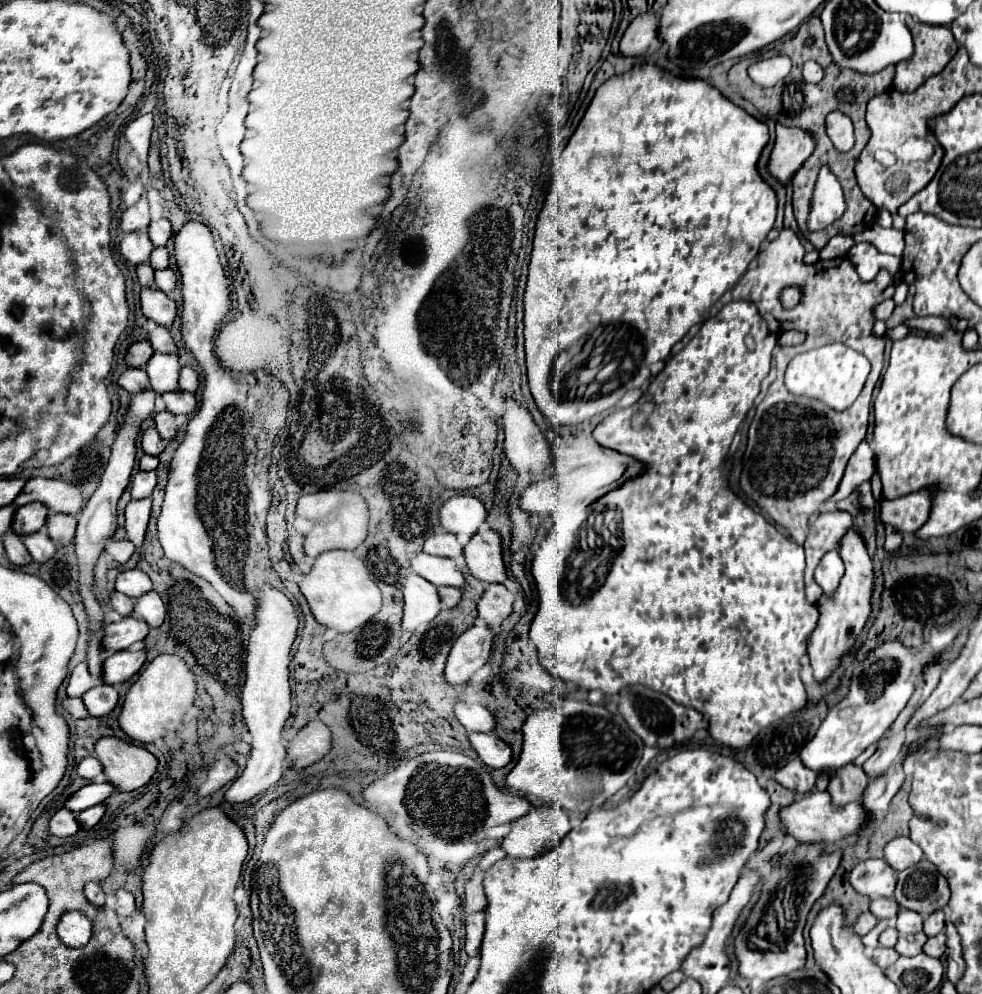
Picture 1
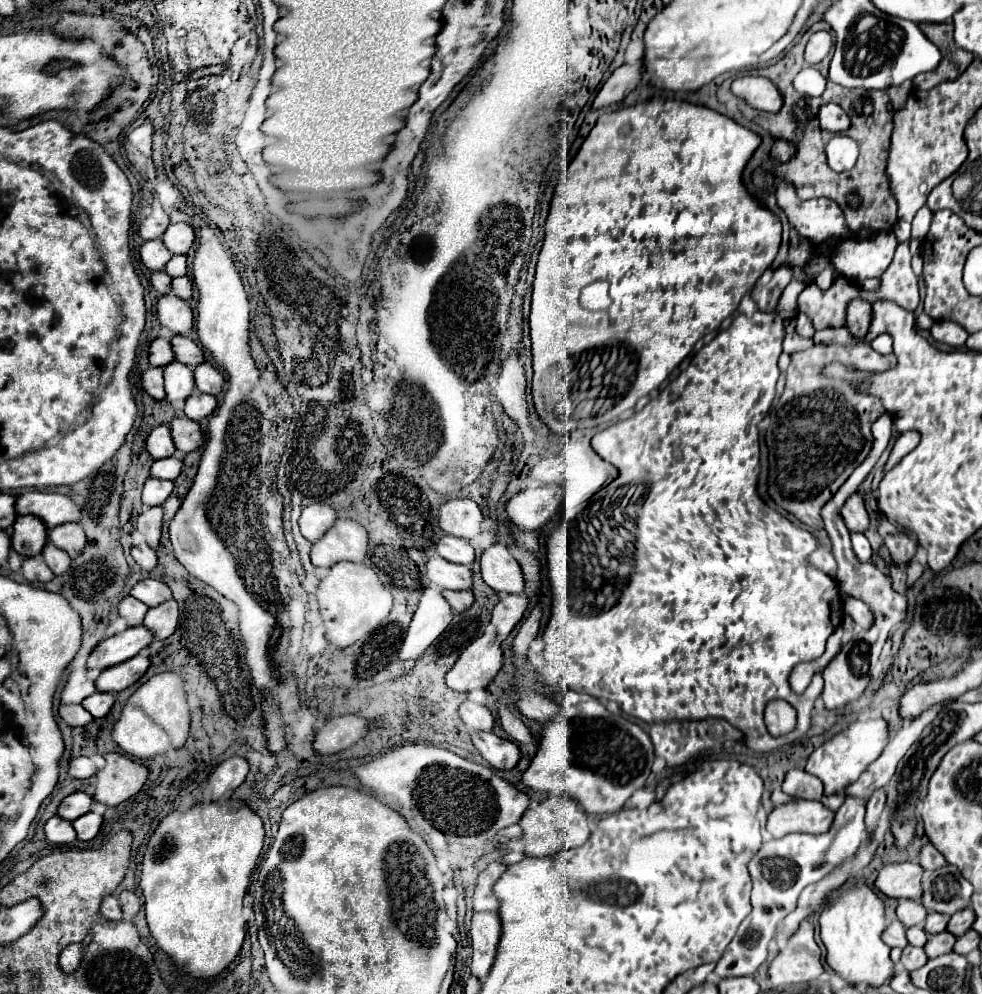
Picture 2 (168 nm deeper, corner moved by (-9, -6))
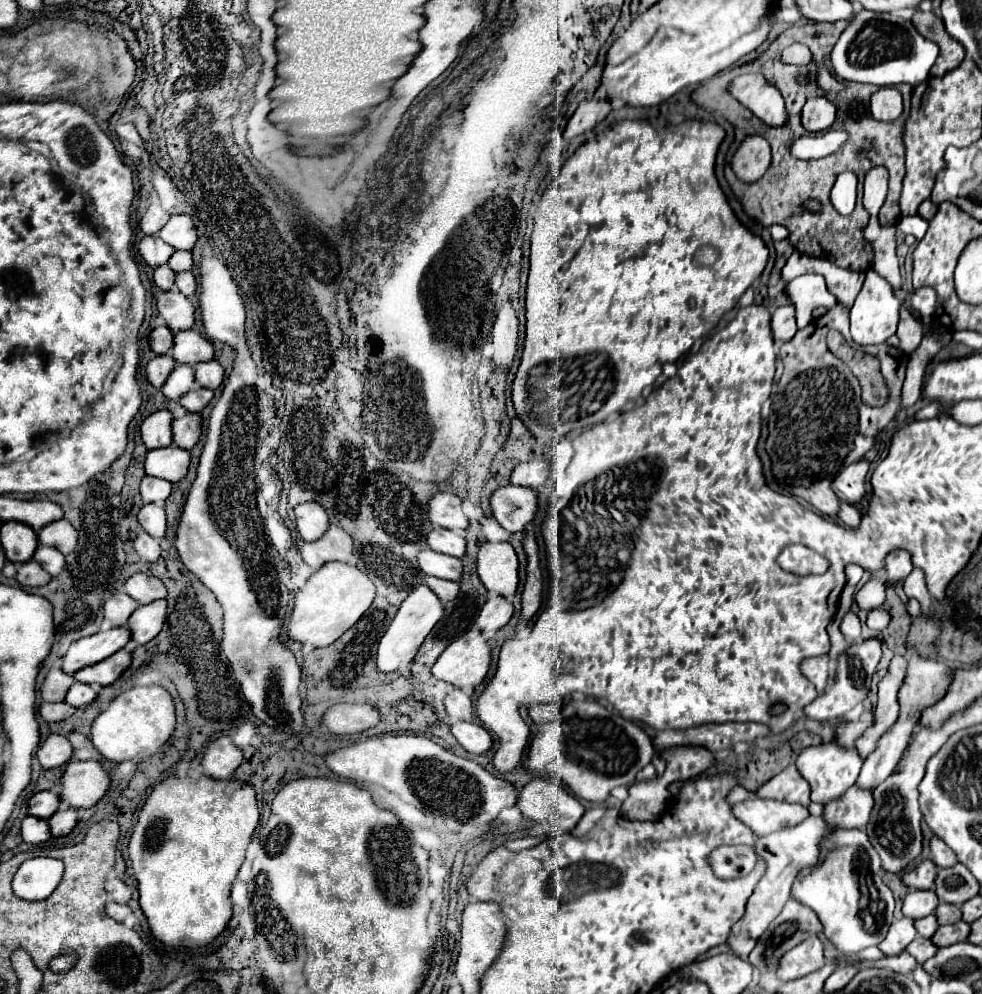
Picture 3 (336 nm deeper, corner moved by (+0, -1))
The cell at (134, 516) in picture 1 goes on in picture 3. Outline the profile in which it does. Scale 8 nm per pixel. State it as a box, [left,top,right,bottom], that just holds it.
[137,503,165,539]

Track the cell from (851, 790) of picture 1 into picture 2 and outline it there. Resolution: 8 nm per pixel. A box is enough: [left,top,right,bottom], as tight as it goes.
[714,796,866,978]

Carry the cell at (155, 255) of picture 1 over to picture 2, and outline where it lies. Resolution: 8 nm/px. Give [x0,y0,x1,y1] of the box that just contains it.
[166,256,186,278]

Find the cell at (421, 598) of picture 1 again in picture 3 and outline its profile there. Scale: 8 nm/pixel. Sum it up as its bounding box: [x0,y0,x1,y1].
[377,585,443,673]

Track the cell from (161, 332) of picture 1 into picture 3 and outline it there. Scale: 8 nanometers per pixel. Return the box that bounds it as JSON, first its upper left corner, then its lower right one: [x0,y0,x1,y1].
[171,331,213,365]

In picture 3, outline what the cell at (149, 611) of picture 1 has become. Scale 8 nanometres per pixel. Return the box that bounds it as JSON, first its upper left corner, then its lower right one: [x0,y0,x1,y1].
[129,601,167,645]

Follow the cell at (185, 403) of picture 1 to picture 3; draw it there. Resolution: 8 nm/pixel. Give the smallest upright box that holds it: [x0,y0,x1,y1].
[179,387,213,413]

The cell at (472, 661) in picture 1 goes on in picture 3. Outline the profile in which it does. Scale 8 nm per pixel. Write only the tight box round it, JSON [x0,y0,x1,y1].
[433,629,491,689]

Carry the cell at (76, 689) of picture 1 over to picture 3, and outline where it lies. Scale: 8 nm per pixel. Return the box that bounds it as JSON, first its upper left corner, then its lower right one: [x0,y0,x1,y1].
[41,669,73,701]

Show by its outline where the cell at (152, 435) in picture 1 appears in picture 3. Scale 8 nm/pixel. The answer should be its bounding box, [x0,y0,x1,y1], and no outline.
[141,409,173,449]

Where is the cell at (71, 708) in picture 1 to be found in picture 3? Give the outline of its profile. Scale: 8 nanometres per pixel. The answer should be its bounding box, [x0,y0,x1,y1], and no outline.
[39,703,75,723]

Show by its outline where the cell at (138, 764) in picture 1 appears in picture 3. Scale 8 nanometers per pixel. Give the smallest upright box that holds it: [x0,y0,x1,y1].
[61,761,111,809]

